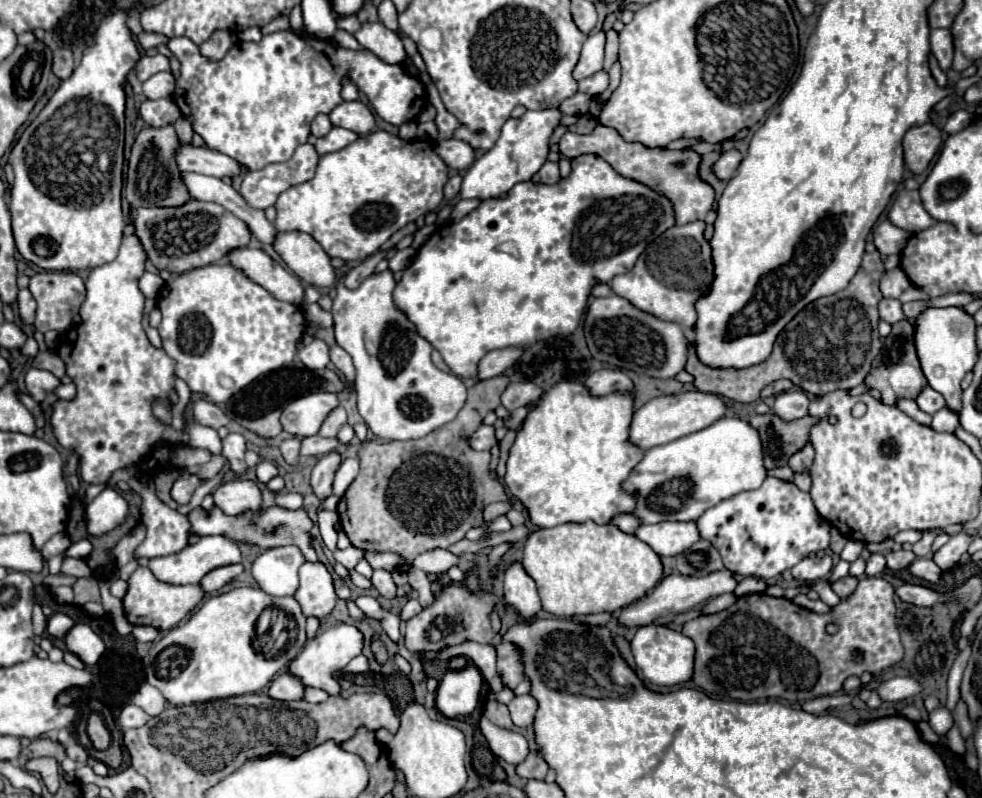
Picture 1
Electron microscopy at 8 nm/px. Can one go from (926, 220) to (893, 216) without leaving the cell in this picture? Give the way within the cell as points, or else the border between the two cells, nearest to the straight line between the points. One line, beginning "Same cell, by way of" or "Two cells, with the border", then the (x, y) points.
Same cell, by way of (911, 225)

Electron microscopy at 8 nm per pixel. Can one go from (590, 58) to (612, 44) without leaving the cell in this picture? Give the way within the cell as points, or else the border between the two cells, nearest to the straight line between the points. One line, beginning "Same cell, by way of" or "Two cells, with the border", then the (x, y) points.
Two cells, with the border (602, 70), (603, 63), (605, 60), (605, 45), (607, 42), (607, 31)

